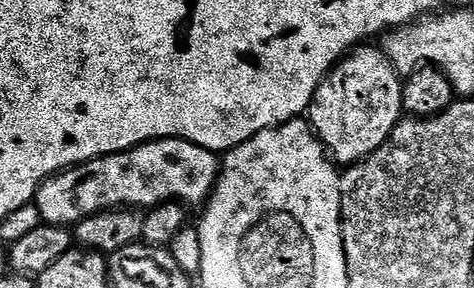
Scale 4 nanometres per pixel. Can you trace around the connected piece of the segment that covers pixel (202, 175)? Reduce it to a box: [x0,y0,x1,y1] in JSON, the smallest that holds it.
[35,138,222,228]

